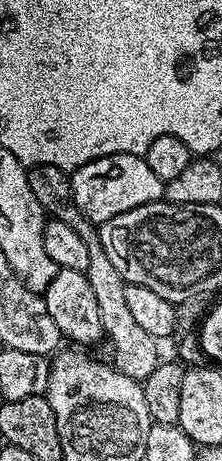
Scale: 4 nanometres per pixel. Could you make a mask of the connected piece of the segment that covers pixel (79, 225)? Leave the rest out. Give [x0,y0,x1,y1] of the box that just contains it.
[26,164,160,380]

